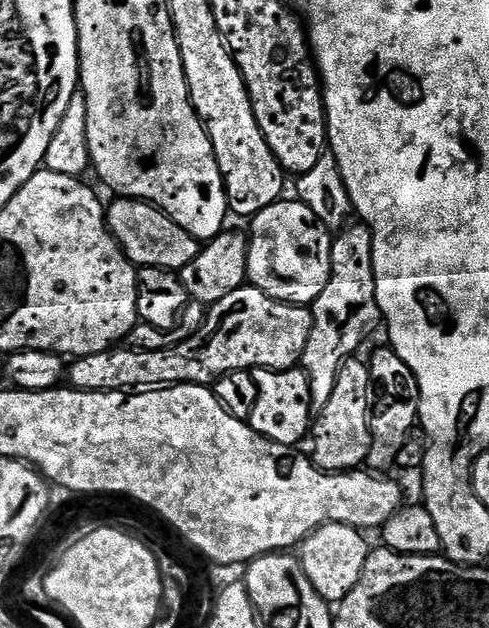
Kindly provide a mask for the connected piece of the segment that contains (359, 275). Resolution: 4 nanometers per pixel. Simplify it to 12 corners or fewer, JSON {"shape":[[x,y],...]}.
{"shape":[[372,231],[333,238],[302,370],[326,409],[342,365],[382,323]]}

